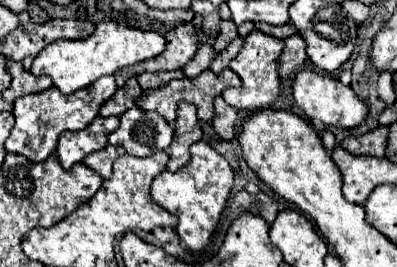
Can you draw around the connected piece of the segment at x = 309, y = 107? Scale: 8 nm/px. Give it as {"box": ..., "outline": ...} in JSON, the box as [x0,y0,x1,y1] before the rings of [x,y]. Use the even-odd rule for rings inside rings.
{"box":[292,70,368,130],"outline":[[[314,70],[296,72],[294,82],[292,82],[292,96],[294,96],[296,104],[300,106],[300,110],[310,120],[316,120],[326,128],[338,126],[342,130],[350,130],[350,128],[362,124],[368,114],[366,104],[354,94],[354,90],[350,86],[344,86],[338,78],[334,78],[330,74],[320,74]]]}

